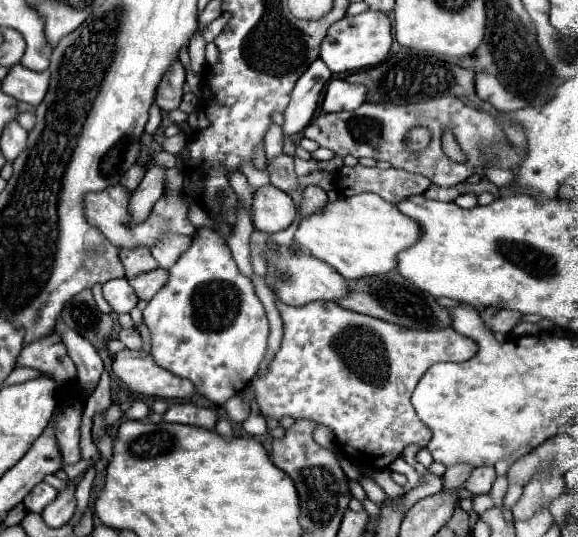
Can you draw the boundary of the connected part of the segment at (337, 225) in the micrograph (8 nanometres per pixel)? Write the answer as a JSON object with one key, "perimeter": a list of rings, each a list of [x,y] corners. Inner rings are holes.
{"perimeter":[[[356,194],[350,198],[340,198],[336,202],[328,202],[322,214],[312,214],[308,218],[302,218],[296,230],[294,240],[304,246],[312,256],[318,260],[330,264],[336,272],[340,272],[346,280],[360,280],[362,276],[384,276],[384,272],[396,270],[398,254],[404,248],[410,248],[420,240],[420,224],[416,224],[412,218],[404,216],[396,204],[386,202],[384,198],[376,194]]]}

